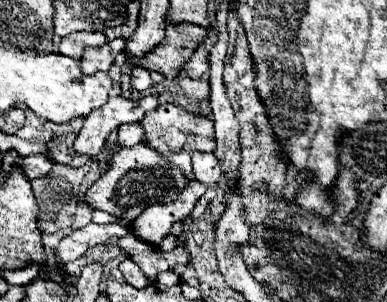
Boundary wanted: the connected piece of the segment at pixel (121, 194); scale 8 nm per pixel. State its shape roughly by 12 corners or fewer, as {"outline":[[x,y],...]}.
{"outline":[[148,144],[122,148],[86,192],[92,210],[134,220],[190,178]]}

